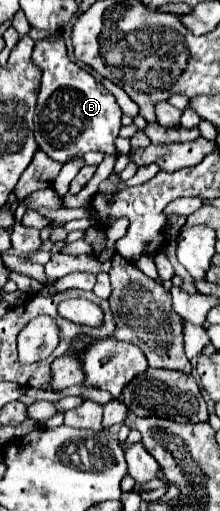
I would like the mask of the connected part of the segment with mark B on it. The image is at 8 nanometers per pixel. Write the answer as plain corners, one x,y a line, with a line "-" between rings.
62,37
56,41
38,41
32,57
34,63
42,67
42,85
34,115
34,137
40,149
60,163
66,163
72,157
82,157
88,151
116,155
114,139
120,131
122,111
114,95
104,89
104,85
96,81
84,67
78,67
78,63
70,61

